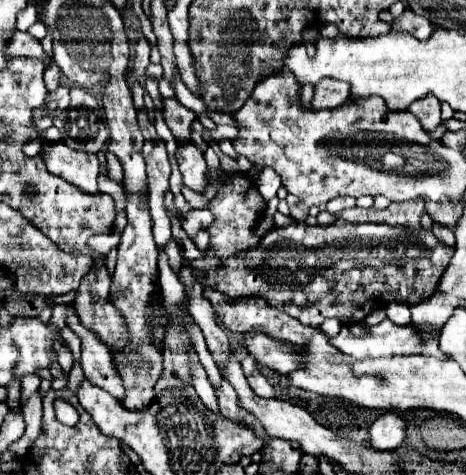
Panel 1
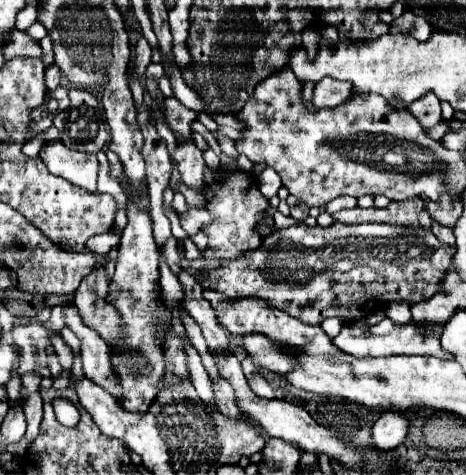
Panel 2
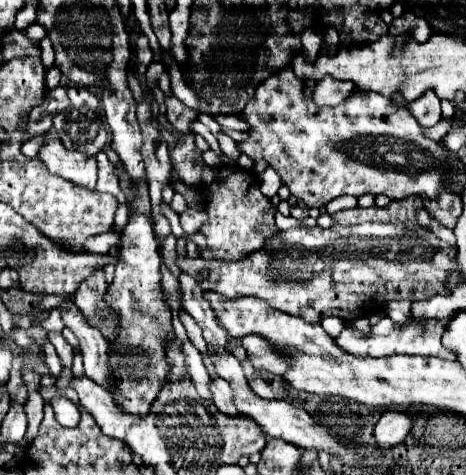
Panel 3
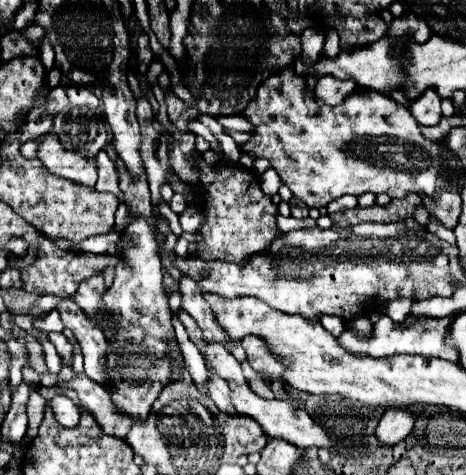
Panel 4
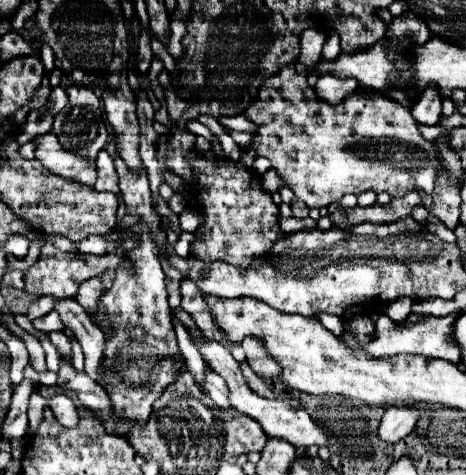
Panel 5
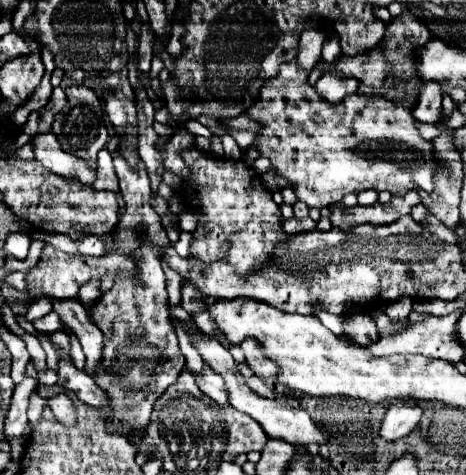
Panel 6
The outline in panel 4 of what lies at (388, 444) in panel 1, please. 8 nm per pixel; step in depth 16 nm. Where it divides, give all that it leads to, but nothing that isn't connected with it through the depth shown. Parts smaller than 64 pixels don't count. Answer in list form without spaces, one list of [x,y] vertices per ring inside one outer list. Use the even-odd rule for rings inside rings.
[[[388,408],[376,428],[378,440],[386,446],[398,444],[412,432],[418,416],[420,412],[414,412],[410,408]]]

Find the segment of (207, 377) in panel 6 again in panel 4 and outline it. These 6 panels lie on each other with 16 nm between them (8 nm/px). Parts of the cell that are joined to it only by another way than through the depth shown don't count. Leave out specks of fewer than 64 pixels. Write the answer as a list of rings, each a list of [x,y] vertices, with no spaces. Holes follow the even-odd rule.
[[[208,374],[206,388],[210,392],[210,398],[218,406],[218,410],[222,410],[222,412],[234,412],[234,406],[230,402],[230,388],[228,388],[226,380],[222,380],[216,374]]]

